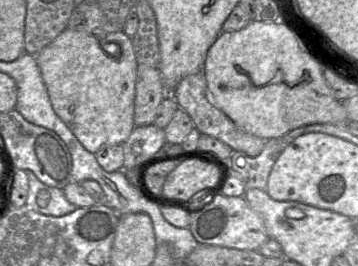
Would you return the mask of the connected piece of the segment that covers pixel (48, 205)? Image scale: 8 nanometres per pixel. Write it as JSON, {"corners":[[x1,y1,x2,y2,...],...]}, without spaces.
{"corners":[[25,170,25,173,29,186,25,206,29,209,44,215,60,217,77,208,66,199,62,189,45,185,29,170]]}

